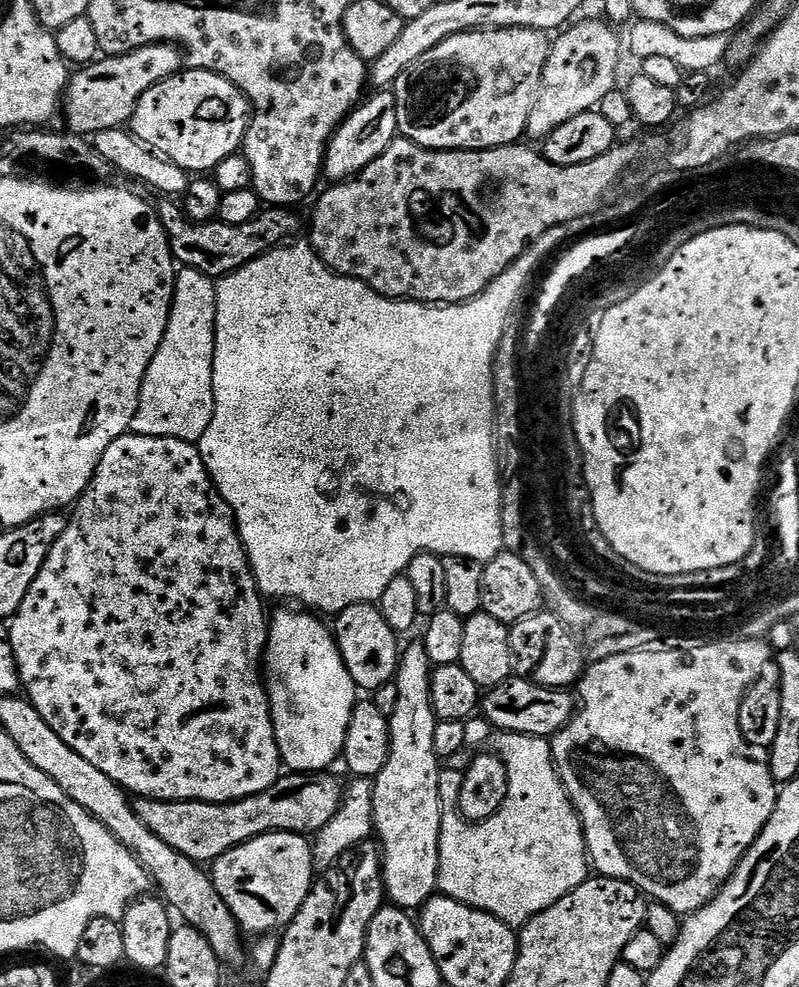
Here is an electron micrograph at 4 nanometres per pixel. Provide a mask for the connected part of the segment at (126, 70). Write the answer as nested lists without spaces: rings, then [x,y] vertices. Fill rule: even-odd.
[[[151,44],[145,48],[128,52],[124,56],[104,56],[97,59],[95,64],[73,71],[68,81],[66,99],[62,104],[62,120],[64,116],[65,122],[68,123],[67,131],[85,138],[91,138],[95,132],[125,127],[131,121],[142,94],[146,94],[146,90],[150,90],[150,86],[158,86],[158,82],[175,76],[177,72],[181,71],[181,68],[182,52],[177,45]]]

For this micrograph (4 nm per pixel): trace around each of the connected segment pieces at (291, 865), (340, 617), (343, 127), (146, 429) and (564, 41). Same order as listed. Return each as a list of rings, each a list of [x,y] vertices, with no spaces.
[[[267,832],[226,850],[211,865],[210,875],[222,902],[230,906],[245,933],[276,934],[288,927],[312,892],[314,861],[309,837]]]
[[[375,603],[355,604],[342,610],[335,617],[334,635],[340,647],[346,668],[354,678],[357,689],[375,694],[384,684],[393,683],[396,669],[400,667],[402,644],[399,644],[398,633],[382,618],[379,607]]]
[[[380,90],[372,95],[340,123],[340,129],[328,141],[323,175],[327,179],[329,176],[329,181],[343,182],[359,176],[362,170],[366,170],[366,166],[370,166],[370,162],[377,160],[398,139],[400,127],[395,91]]]
[[[181,267],[176,273],[176,293],[172,299],[166,334],[144,375],[138,410],[131,431],[138,436],[178,438],[198,442],[214,418],[214,342],[216,341],[216,280],[193,268]]]
[[[600,20],[573,23],[551,41],[544,84],[534,102],[534,110],[530,110],[528,123],[527,135],[533,136],[536,142],[545,140],[551,132],[558,130],[558,126],[562,126],[562,122],[570,122],[570,118],[578,118],[578,114],[599,109],[602,98],[617,87],[616,71],[620,68],[622,36],[616,33],[619,31],[613,25]]]

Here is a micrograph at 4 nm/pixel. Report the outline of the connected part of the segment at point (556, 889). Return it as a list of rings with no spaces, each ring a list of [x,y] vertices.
[[[500,732],[497,737],[494,751],[508,771],[508,793],[502,806],[489,820],[469,822],[460,818],[457,824],[447,825],[440,838],[438,888],[443,895],[471,908],[489,912],[514,930],[519,930],[542,914],[542,910],[566,898],[570,890],[582,886],[582,882],[590,876],[590,861],[584,827],[568,797],[566,786],[560,780],[551,743],[542,736],[517,732]]]

